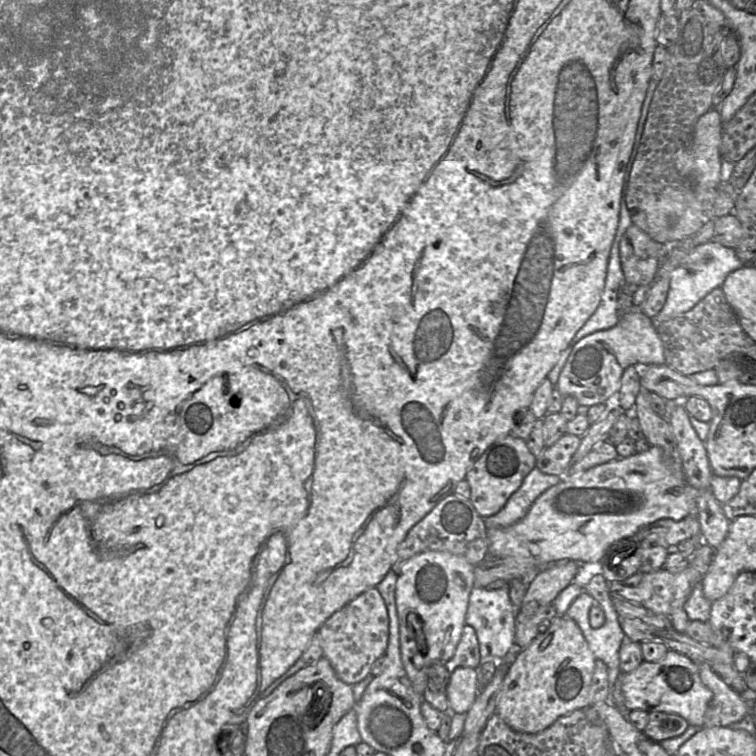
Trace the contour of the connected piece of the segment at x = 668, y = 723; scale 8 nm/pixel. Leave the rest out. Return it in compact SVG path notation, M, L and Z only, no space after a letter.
M651 711L648 712L648 722L643 733L649 739L659 743L681 735L688 726L688 722L677 714Z

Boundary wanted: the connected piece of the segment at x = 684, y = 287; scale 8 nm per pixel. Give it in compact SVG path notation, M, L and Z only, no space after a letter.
M713 241L694 246L688 255L670 274L669 290L665 304L653 319L655 324L676 318L690 311L699 301L715 288L721 288L727 275L745 264L739 260L735 249Z

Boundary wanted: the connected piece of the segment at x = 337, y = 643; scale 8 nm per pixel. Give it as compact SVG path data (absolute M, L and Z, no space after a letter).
M376 587L370 588L334 612L318 629L325 657L343 682L354 685L371 675L374 661L385 654L389 638L389 617L383 597Z

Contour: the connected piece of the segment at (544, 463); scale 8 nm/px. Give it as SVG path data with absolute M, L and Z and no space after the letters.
M572 434L563 435L554 445L547 447L536 457L536 468L542 473L565 476L571 460L581 443L581 437Z

